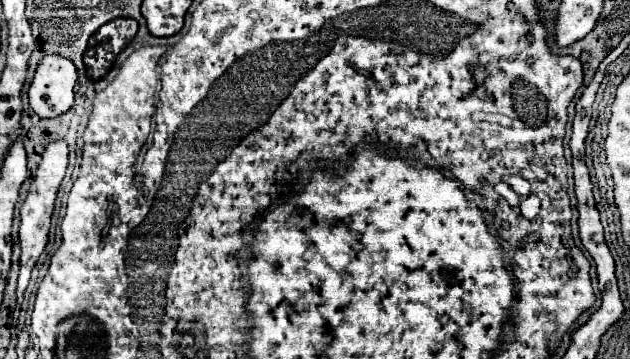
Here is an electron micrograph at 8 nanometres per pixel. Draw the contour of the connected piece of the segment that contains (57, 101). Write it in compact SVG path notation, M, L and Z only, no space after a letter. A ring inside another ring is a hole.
M44 56L30 84L30 106L40 118L66 114L74 106L78 72L76 66L62 56Z

